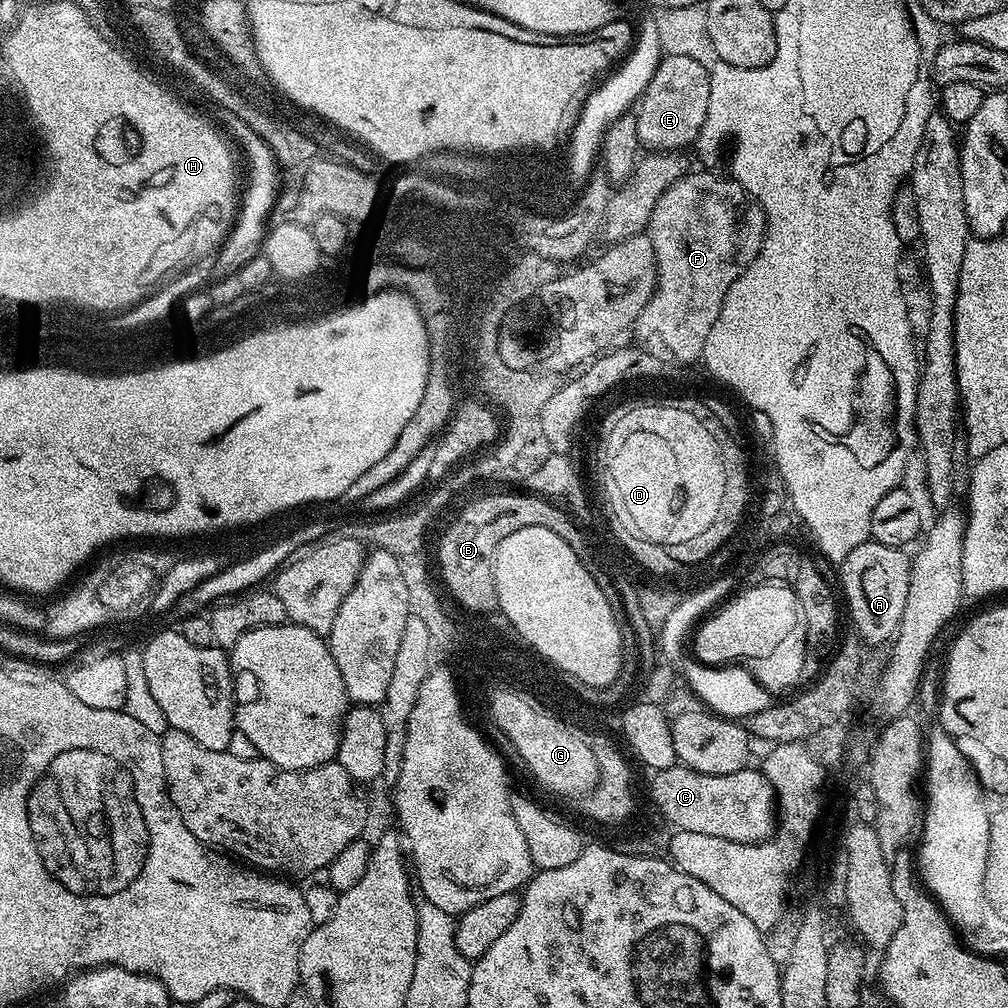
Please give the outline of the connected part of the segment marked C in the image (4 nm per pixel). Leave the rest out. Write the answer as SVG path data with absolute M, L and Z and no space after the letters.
M745 766L734 774L702 774L693 768L661 768L652 780L652 800L673 829L694 834L710 834L730 842L759 844L778 827L776 791L763 771Z

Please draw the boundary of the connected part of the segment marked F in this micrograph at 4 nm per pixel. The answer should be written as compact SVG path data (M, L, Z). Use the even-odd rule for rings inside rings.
M689 171L681 176L680 179L675 180L662 194L662 198L658 198L658 202L648 219L646 235L650 238L650 242L656 251L656 288L652 291L650 300L646 302L646 306L642 306L642 310L636 318L634 333L636 332L637 340L635 343L643 346L649 353L675 363L695 365L703 357L706 337L710 335L710 329L714 326L714 321L718 319L718 310L722 310L722 302L726 298L726 290L730 290L730 286L734 286L736 279L744 273L746 266L750 266L750 262L754 262L754 258L760 252L760 247L764 241L764 211L739 182L729 178L727 175L724 175L724 177L715 176L712 172L691 172Z

